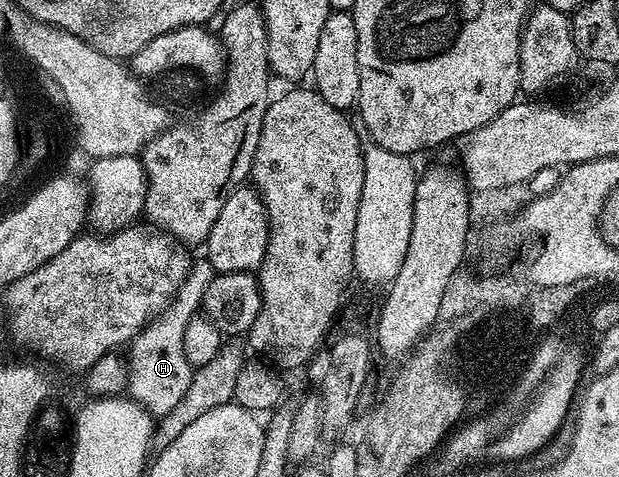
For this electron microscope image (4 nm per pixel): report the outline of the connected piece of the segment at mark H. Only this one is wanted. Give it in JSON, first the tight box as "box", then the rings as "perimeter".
{"box":[127,256,216,418],"perimeter":[[[204,256],[198,258],[187,270],[186,279],[177,290],[175,300],[128,346],[127,393],[139,406],[145,407],[158,418],[170,412],[184,398],[184,393],[188,392],[192,383],[194,367],[184,352],[183,336],[188,324],[201,311],[204,292],[216,273]]]}

